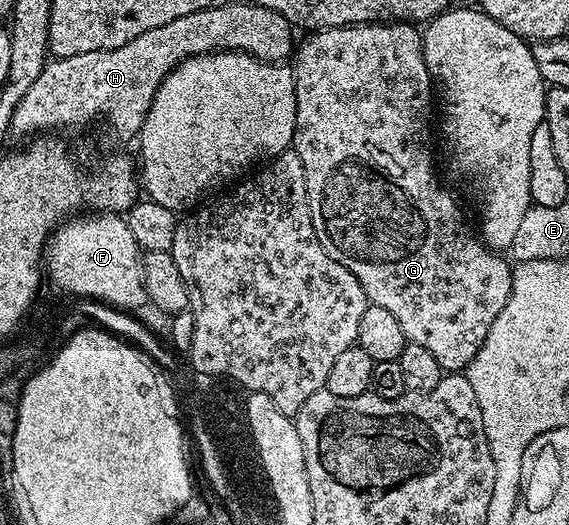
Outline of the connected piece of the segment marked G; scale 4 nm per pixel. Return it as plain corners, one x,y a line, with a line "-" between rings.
371,22
369,24
349,24
347,28
323,28
315,31
306,41
301,41
297,49
298,61
292,64
294,85
296,86
296,130
294,131
293,151
300,154
300,162
304,166
306,189
310,199
310,213
316,234
320,238
320,246
340,266
352,270
364,290
367,301
376,306
384,306
400,322
400,330
404,330
407,341
416,346
424,346
440,362
443,370
450,374
458,374
469,369
470,363
492,324
504,306
510,301
514,274
512,264
505,255
489,248
481,235
466,221
460,205
454,196
438,181
434,173
434,140
430,137
430,107
436,104
436,88
424,60
422,49
422,32
410,22

